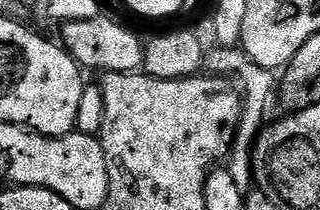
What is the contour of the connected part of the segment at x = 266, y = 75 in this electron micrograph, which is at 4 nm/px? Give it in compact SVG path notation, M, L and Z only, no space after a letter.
M220 46L214 47L208 53L207 56L207 68L210 68L210 73L213 74L224 74L226 77L234 78L233 76L238 76L241 79L241 84L239 83L240 91L243 93L243 111L241 113L241 125L237 128L237 139L233 141L232 149L227 157L227 167L231 178L235 178L235 182L239 186L239 190L243 193L248 193L250 189L254 187L253 182L253 145L258 136L261 134L261 129L266 123L265 120L265 103L269 100L269 95L274 95L275 92L275 80L273 84L274 73L268 68L260 68L255 62L249 60L249 56L241 51L240 47L235 48L222 48Z

